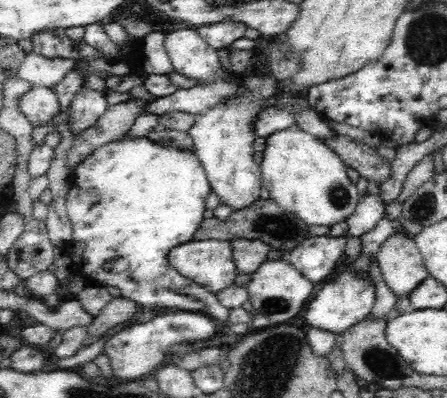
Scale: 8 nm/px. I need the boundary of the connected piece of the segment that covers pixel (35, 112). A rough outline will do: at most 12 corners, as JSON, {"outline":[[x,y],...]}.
{"outline":[[32,87],[18,107],[33,126],[60,112],[53,87]]}

